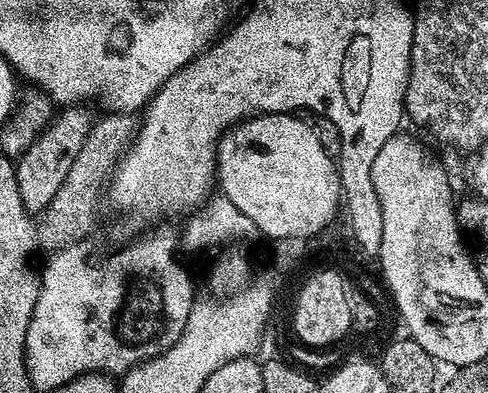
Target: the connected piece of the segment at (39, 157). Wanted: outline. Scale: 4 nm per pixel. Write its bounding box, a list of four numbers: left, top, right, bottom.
[16,103,94,215]

